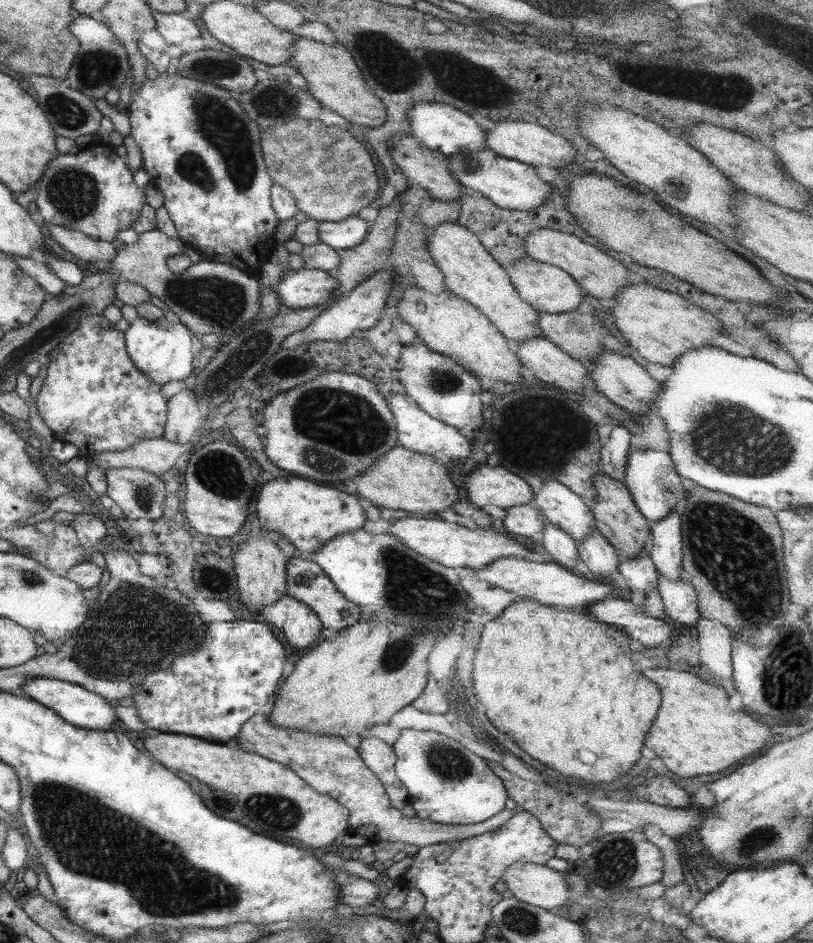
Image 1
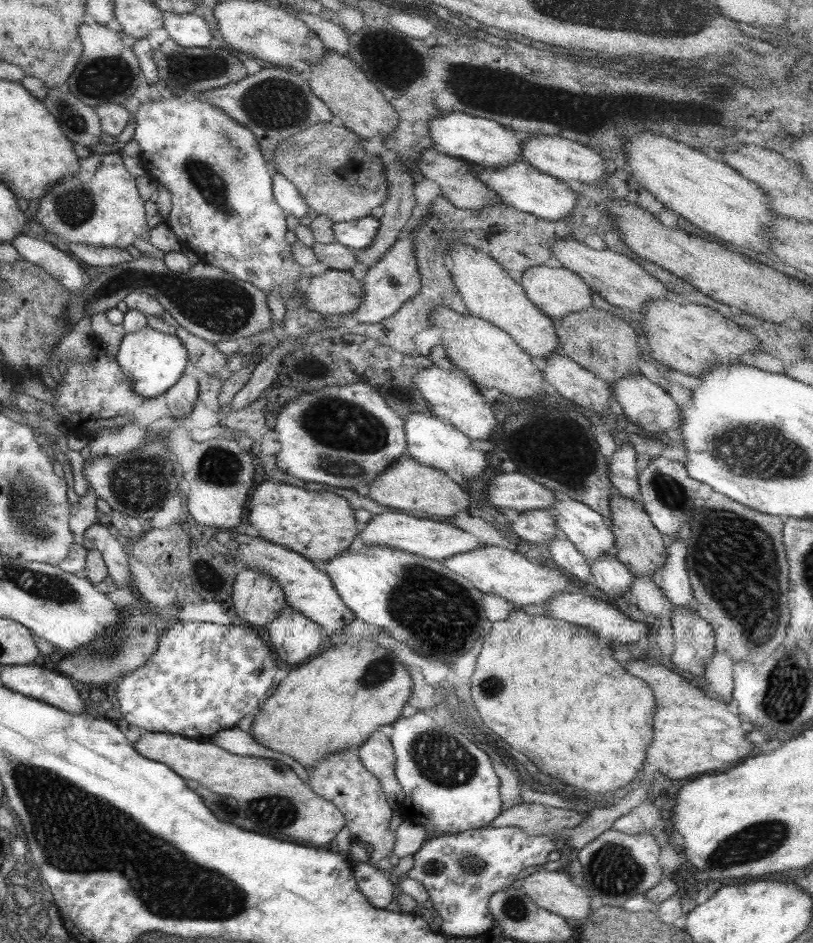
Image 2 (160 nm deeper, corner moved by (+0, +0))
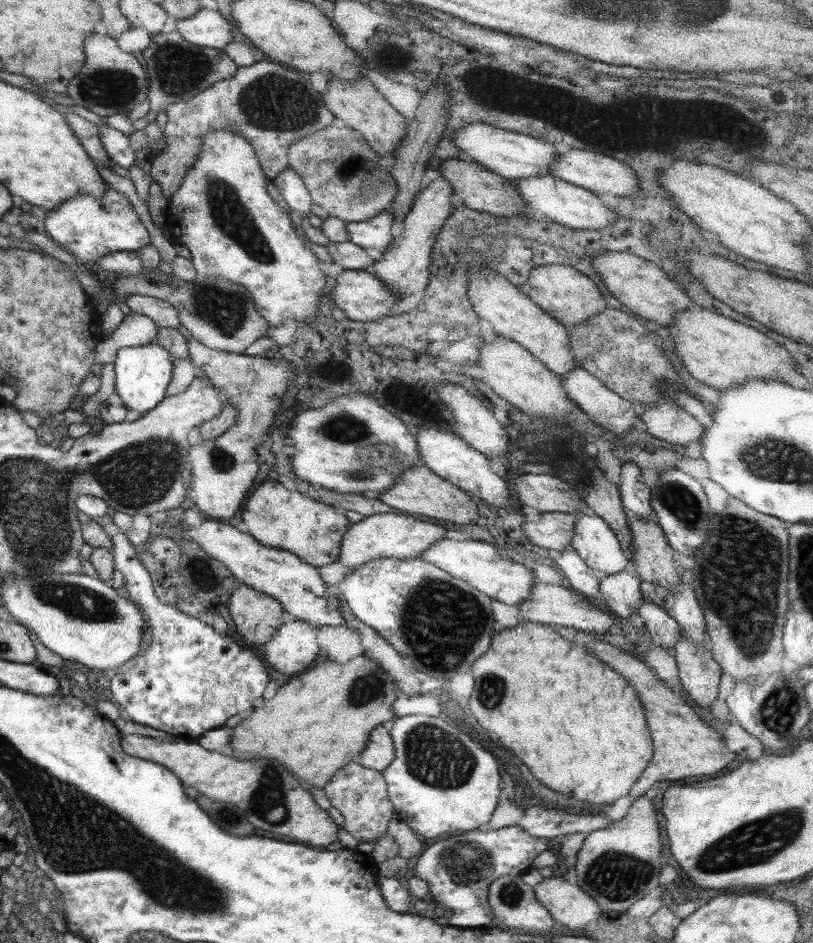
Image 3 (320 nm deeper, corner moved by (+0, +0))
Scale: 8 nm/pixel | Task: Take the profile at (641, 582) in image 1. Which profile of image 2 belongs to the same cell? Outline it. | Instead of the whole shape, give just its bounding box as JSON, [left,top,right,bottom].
[629,576,672,619]

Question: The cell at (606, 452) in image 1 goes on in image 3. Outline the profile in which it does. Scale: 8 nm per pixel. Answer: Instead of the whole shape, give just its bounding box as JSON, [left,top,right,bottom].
[619,462,653,520]

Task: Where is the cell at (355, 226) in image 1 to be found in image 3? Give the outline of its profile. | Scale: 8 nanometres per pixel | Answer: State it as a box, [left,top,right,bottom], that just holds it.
[346,211,397,251]

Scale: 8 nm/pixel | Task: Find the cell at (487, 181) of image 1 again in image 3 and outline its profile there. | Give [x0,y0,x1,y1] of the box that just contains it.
[513,174,618,231]

